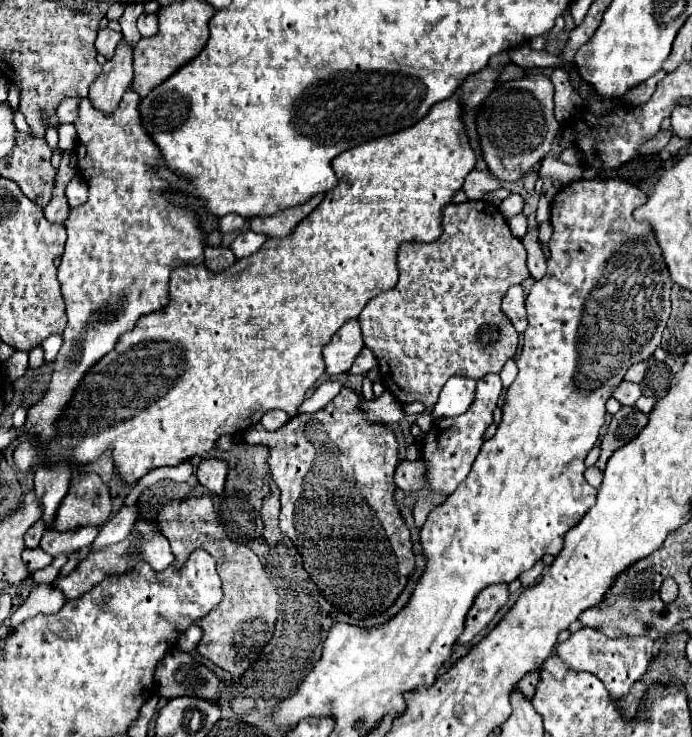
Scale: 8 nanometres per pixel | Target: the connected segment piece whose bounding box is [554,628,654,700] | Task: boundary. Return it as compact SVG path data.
M582 628L576 634L572 634L566 642L558 644L554 648L554 654L574 670L586 670L596 674L600 680L604 680L604 686L610 692L610 696L618 700L626 696L630 688L646 674L648 662L652 658L652 646L654 646L652 638L644 638L644 636L608 638L594 628Z

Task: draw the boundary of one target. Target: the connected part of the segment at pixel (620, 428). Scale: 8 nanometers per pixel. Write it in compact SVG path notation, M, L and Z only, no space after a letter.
M622 406L614 416L612 422L608 426L608 432L602 438L602 454L596 462L596 466L600 466L600 470L606 468L608 458L624 444L628 444L632 438L638 436L638 432L646 426L648 416L642 414L638 408L634 406Z

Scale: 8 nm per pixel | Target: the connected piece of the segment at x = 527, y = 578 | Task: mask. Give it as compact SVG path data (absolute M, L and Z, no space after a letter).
M536 562L536 566L532 566L532 570L526 570L524 574L520 574L518 580L522 582L524 588L528 588L528 586L532 586L542 576L542 570L544 570L544 564L542 562Z

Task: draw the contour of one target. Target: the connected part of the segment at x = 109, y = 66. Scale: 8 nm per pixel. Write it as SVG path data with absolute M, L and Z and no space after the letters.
M122 40L114 58L104 64L102 74L90 86L90 102L102 114L112 114L120 104L126 86L132 82L132 48Z

